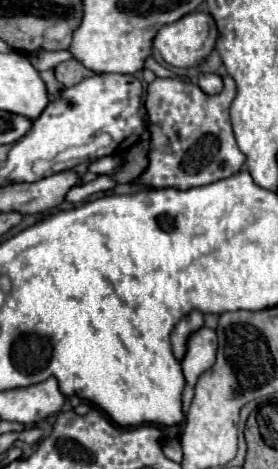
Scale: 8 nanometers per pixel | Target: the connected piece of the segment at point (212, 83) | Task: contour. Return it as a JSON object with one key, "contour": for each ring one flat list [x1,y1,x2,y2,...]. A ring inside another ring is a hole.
{"contour":[[202,74,198,80,198,86,206,92,206,94,218,94,224,88,224,82,218,74]]}

